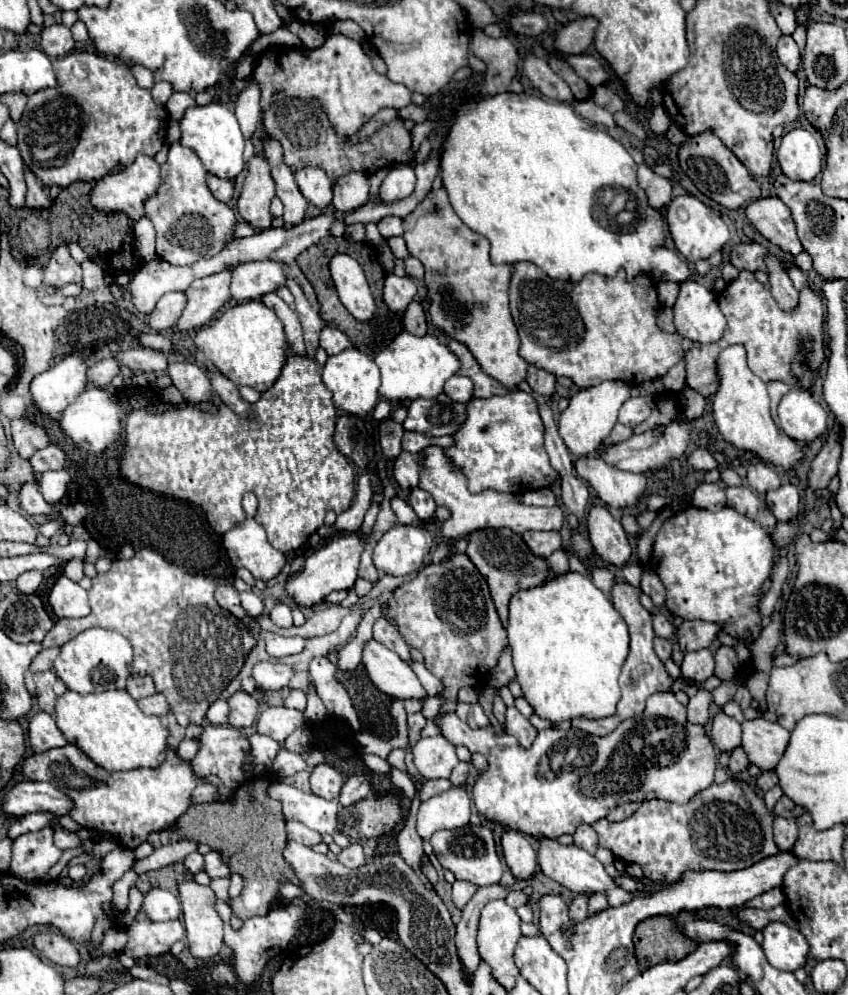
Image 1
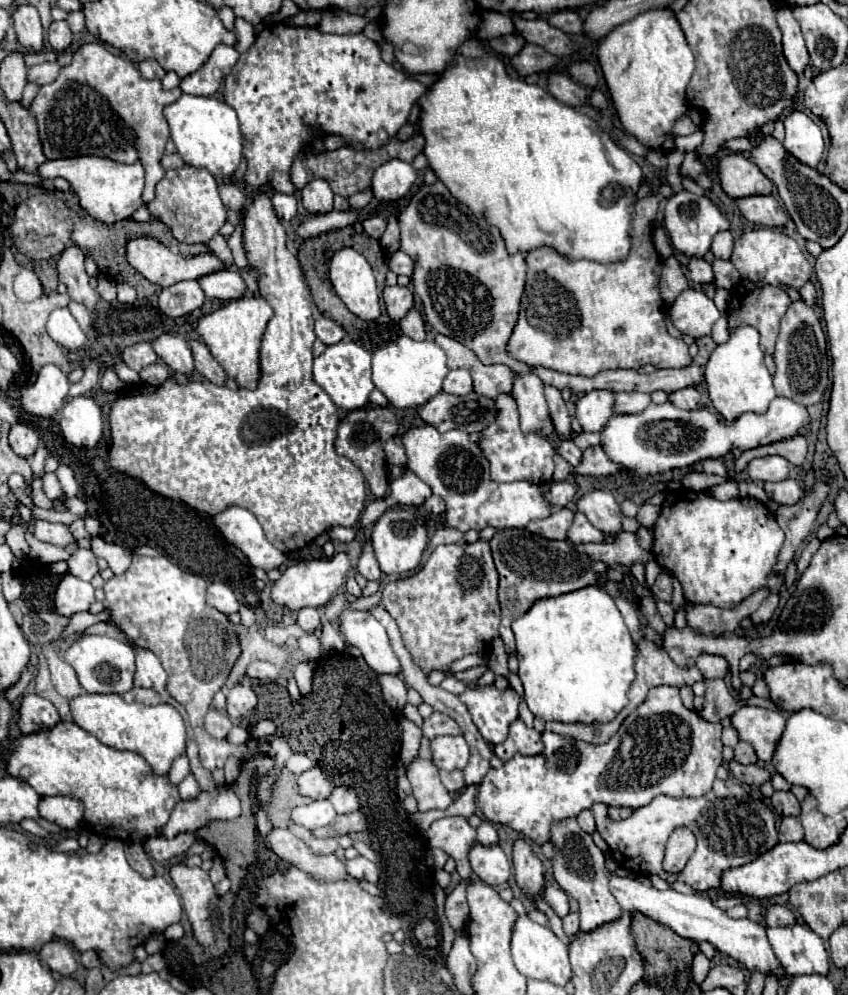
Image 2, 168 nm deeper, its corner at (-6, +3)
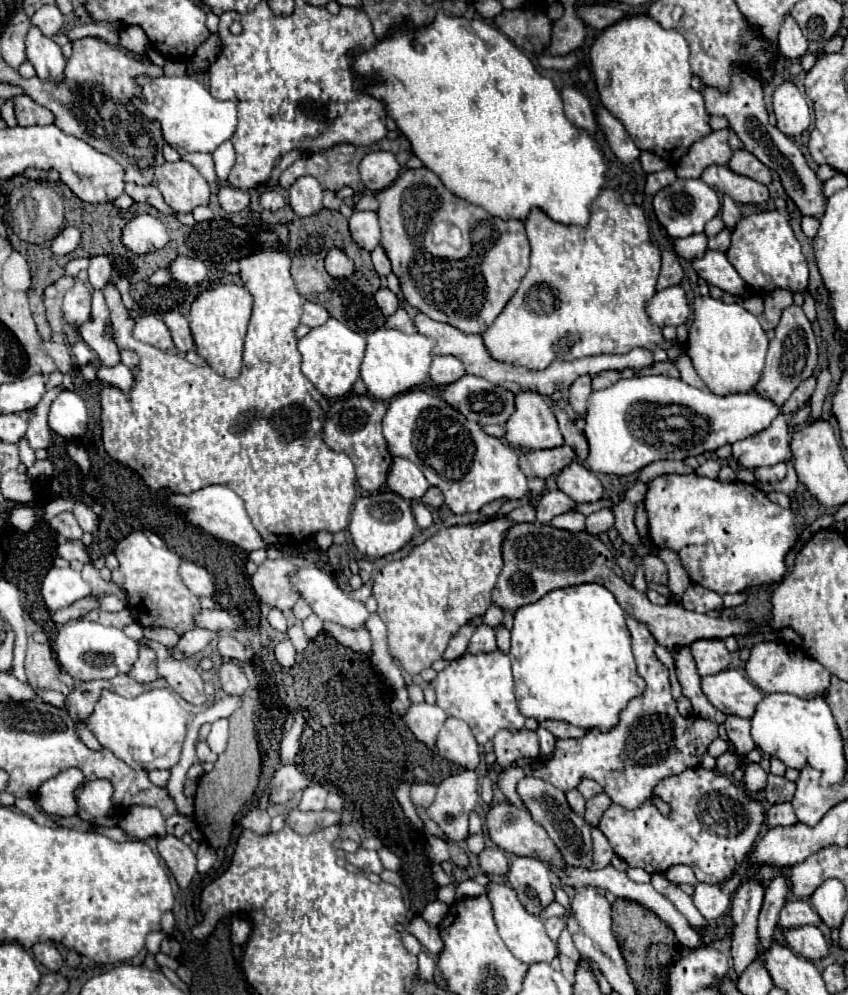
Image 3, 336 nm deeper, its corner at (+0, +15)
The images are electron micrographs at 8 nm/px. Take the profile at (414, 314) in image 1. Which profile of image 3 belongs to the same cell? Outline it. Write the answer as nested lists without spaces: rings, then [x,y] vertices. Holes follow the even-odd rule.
[[[402,308],[386,320],[386,326],[388,326],[388,328],[394,328],[394,330],[400,330],[400,332],[404,332],[404,334],[414,334],[414,332],[416,332],[414,322],[412,322],[410,316],[406,314],[406,310],[402,310]]]

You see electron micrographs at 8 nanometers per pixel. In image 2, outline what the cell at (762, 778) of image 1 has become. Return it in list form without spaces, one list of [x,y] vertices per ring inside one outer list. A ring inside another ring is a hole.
[[[730,760],[730,772],[736,780],[740,782],[746,782],[746,784],[752,784],[752,786],[762,786],[764,782],[768,782],[772,778],[772,772],[760,764],[754,764],[754,766],[742,766],[734,760]]]

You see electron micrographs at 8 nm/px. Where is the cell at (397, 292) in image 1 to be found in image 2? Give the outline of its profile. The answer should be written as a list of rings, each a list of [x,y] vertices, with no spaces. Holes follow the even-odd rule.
[[[398,284],[386,286],[382,298],[386,312],[394,322],[400,322],[406,316],[406,312],[414,306],[414,294],[410,286],[398,286]]]

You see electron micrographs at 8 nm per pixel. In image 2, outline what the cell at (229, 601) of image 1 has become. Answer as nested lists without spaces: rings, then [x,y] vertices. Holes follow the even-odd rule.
[[[214,582],[208,586],[208,596],[206,596],[206,602],[214,608],[218,608],[222,614],[232,614],[232,612],[238,612],[240,610],[240,602],[236,598],[236,594],[232,592],[230,586],[222,584],[222,582]]]

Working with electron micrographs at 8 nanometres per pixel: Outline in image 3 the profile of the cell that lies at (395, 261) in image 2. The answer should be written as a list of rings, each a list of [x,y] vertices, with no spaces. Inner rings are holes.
[[[376,246],[372,250],[372,266],[374,266],[374,272],[378,276],[388,276],[390,274],[390,260],[384,256],[384,250],[380,246]]]

